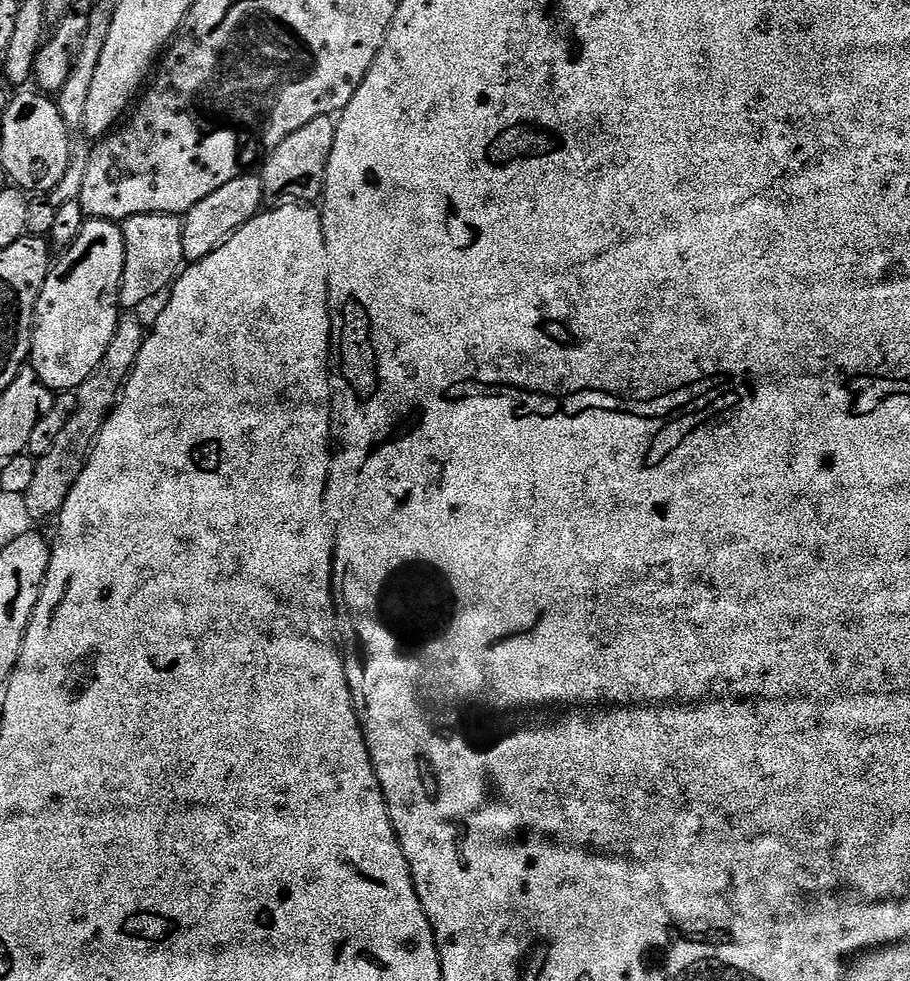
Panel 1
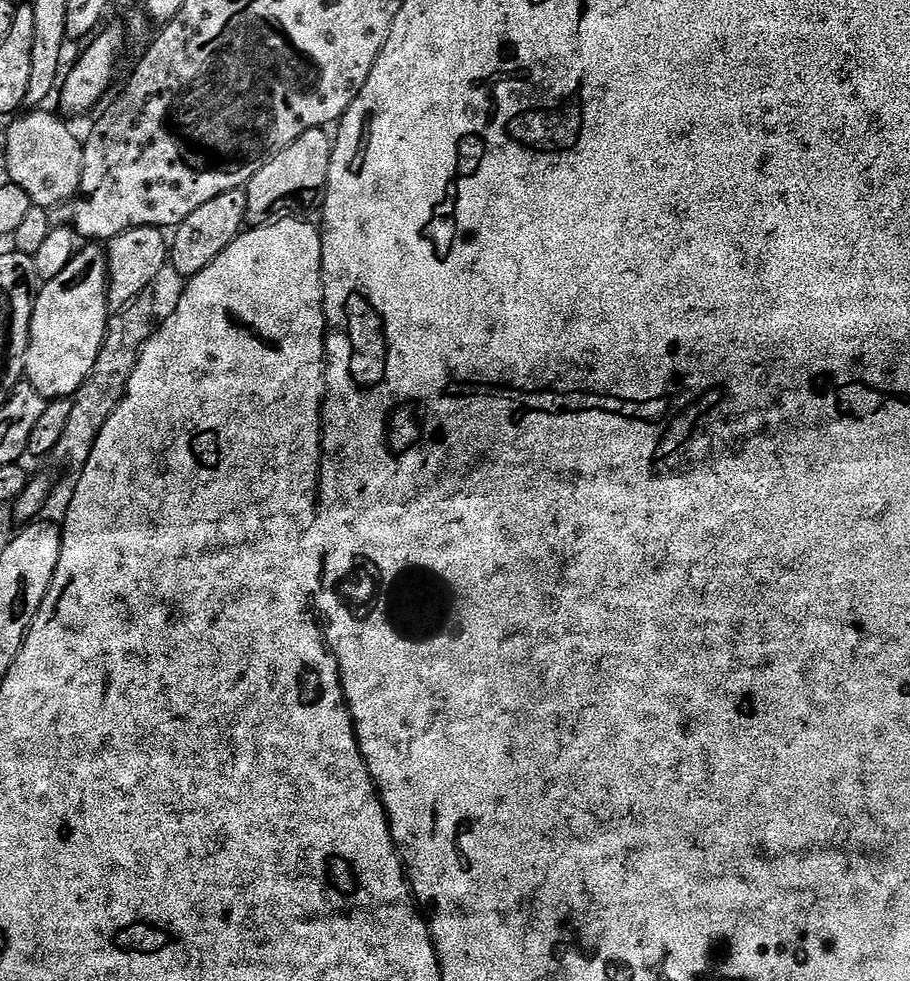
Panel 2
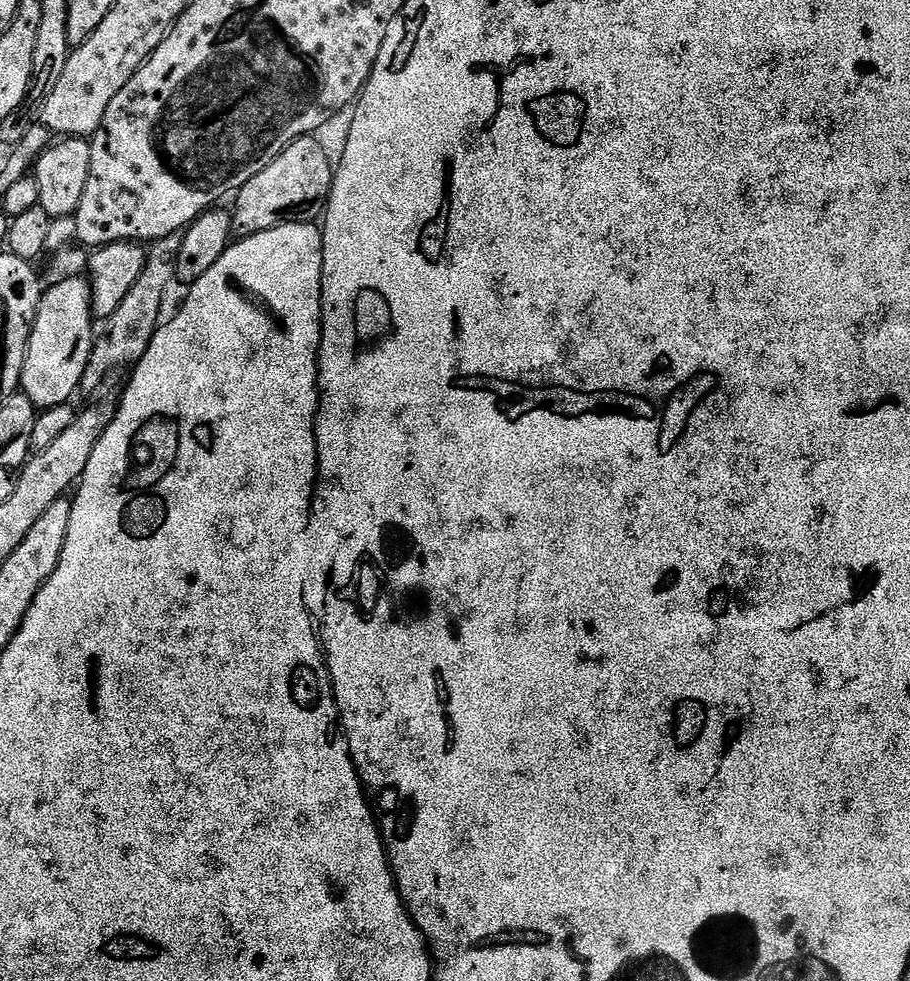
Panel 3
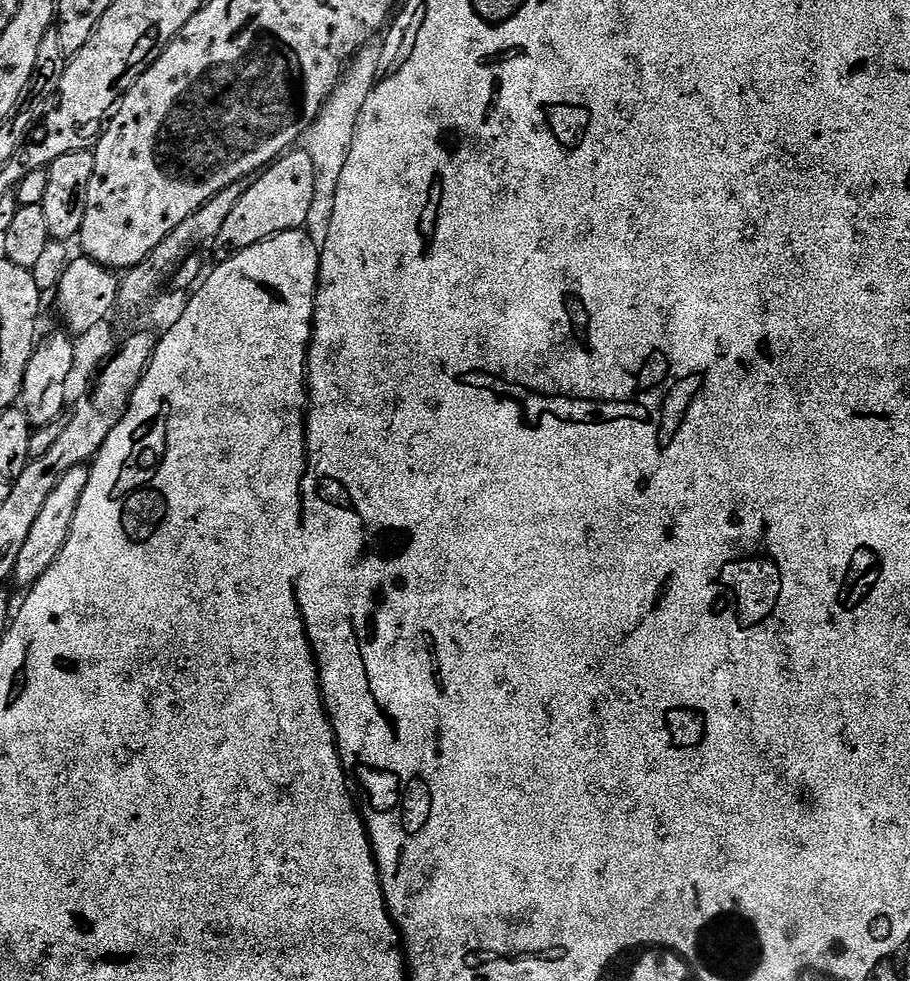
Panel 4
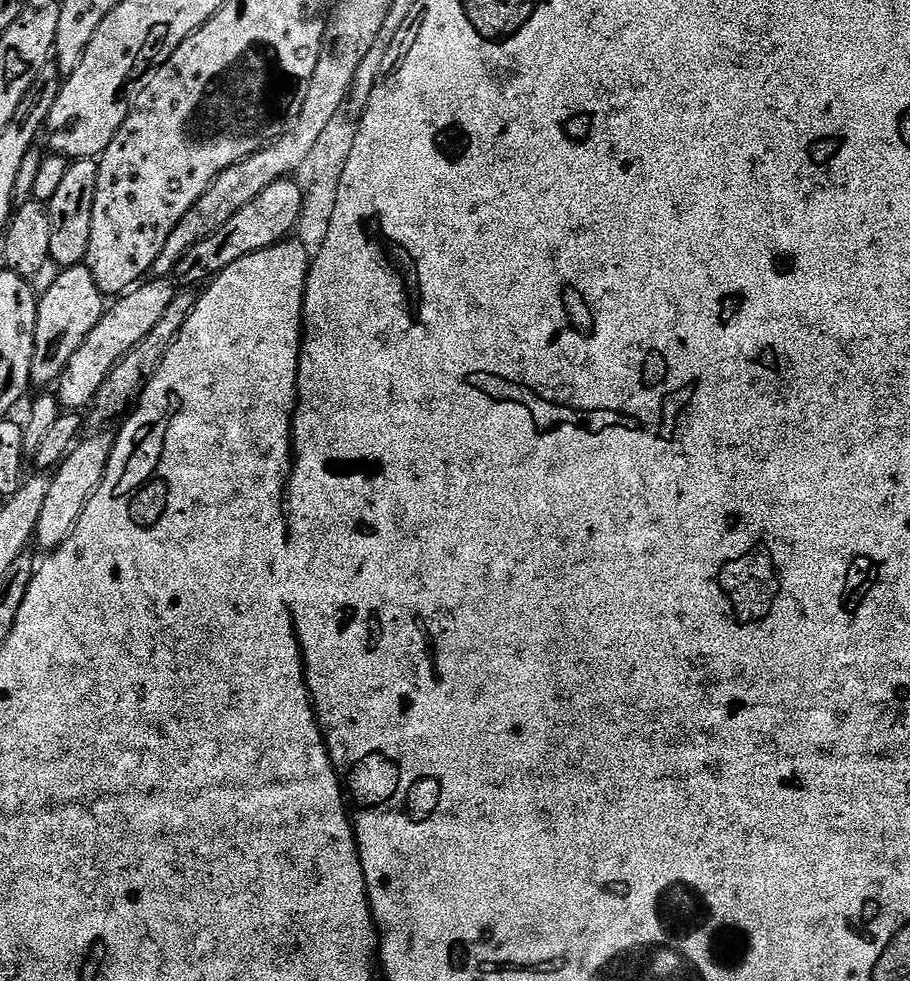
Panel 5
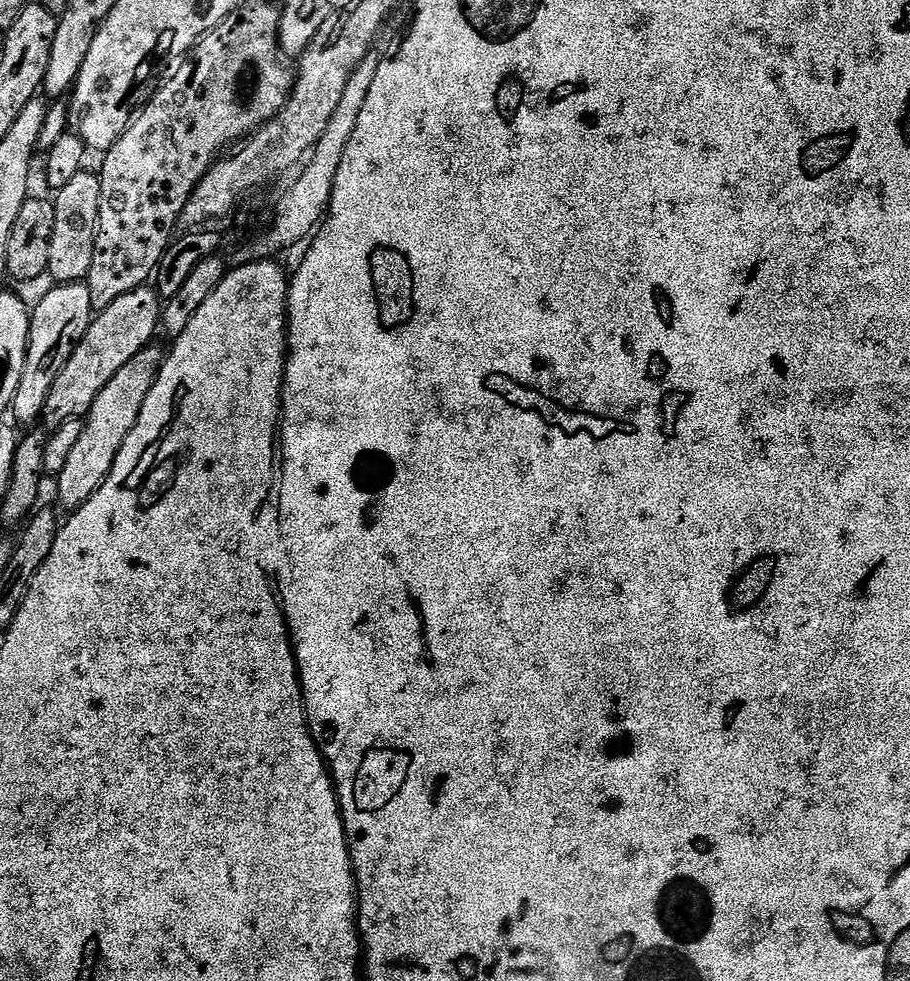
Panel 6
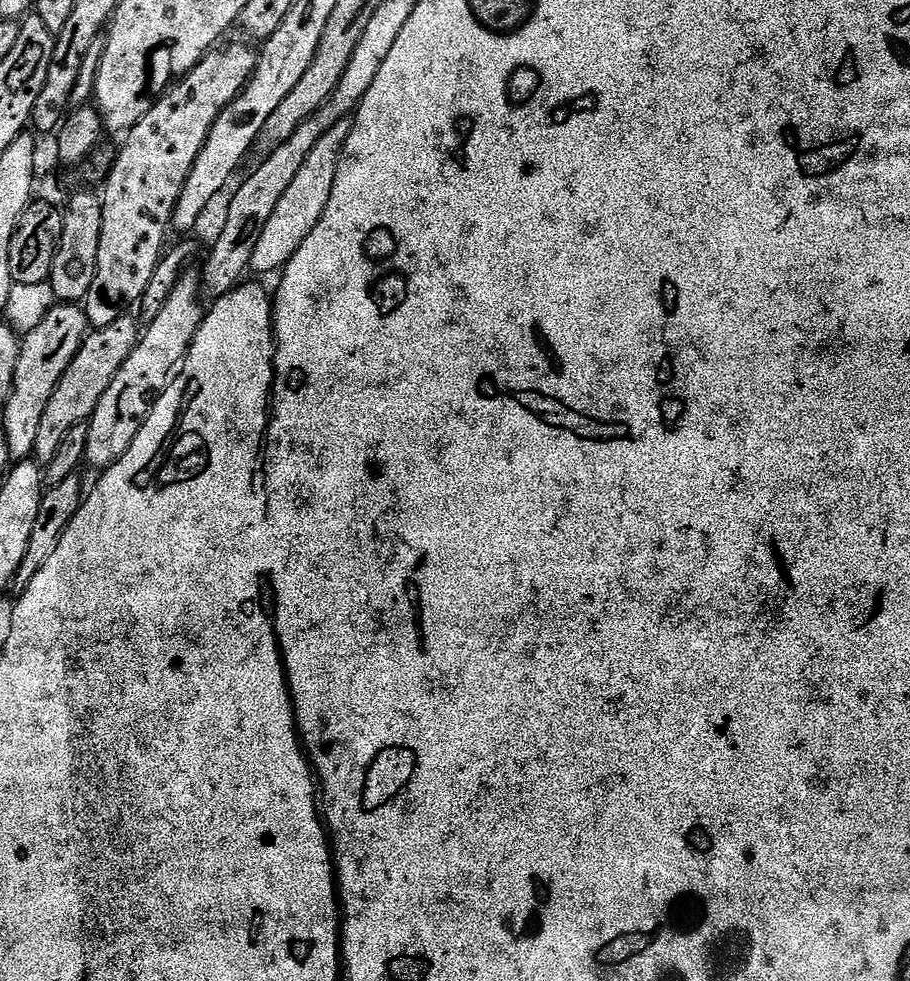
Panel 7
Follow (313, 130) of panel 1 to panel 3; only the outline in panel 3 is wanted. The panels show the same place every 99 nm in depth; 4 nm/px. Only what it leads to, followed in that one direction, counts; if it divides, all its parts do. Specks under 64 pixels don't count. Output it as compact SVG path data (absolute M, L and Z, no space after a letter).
M312 136L295 140L266 170L254 174L246 186L235 193L236 205L230 208L232 214L232 234L236 240L245 240L254 234L276 228L279 224L303 224L312 222L321 215L327 205L332 189L334 166L322 154L322 146Z

